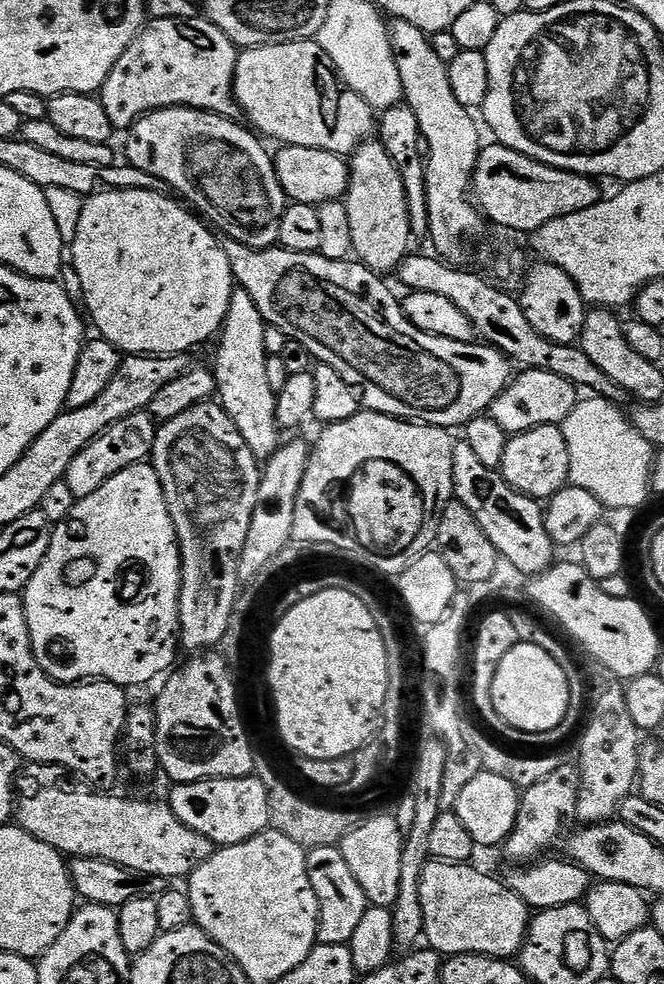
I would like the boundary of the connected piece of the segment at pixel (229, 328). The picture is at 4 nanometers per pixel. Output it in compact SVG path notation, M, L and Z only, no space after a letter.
M237 287L230 298L228 313L224 319L224 327L219 333L220 345L216 348L216 384L220 387L219 403L224 413L238 426L238 434L246 438L246 446L250 446L257 461L267 461L281 447L282 429L276 421L277 393L270 386L270 378L266 378L268 354L263 341L265 322L258 306L254 306L254 298L246 294L246 290Z

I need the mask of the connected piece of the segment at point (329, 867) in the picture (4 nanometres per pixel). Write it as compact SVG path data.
M322 846L307 853L306 870L310 886L314 886L314 898L318 898L318 926L316 939L321 944L347 944L354 934L358 922L370 907L358 878L350 870L346 858L342 858L339 847Z

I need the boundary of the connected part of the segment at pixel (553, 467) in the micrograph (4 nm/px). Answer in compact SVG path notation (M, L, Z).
M551 424L545 428L531 428L529 432L521 432L513 435L506 446L506 454L502 454L502 462L499 471L502 473L504 481L516 492L521 492L524 496L530 496L537 502L547 502L556 493L566 487L569 483L568 471L570 470L570 454L566 446L563 427Z

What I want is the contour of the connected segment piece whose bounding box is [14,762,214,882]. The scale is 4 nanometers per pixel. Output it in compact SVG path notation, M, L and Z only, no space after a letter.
M28 762L16 774L14 820L19 827L34 834L34 838L46 842L46 846L58 850L65 857L85 856L114 862L118 866L126 866L140 873L144 878L160 876L166 881L176 882L179 876L181 878L191 876L192 871L212 857L214 845L202 834L190 830L190 826L182 823L167 803L151 804L148 800L123 800L120 796L112 795L116 794L93 790L68 769L59 768L56 764Z

